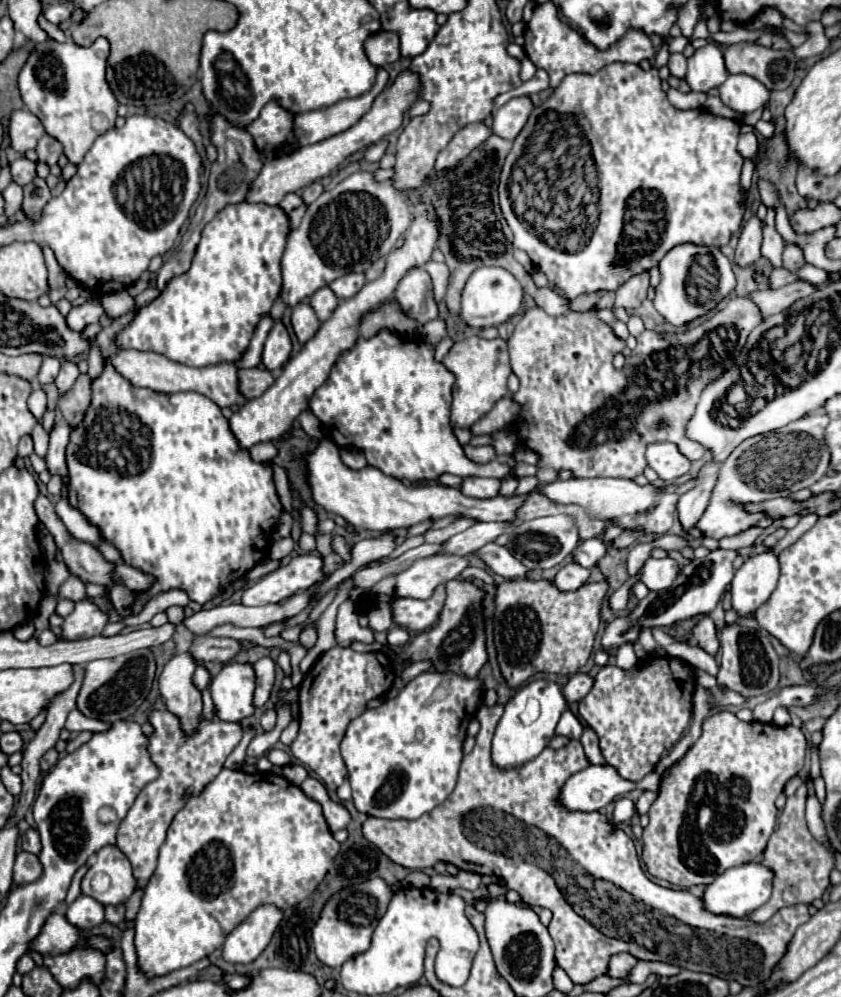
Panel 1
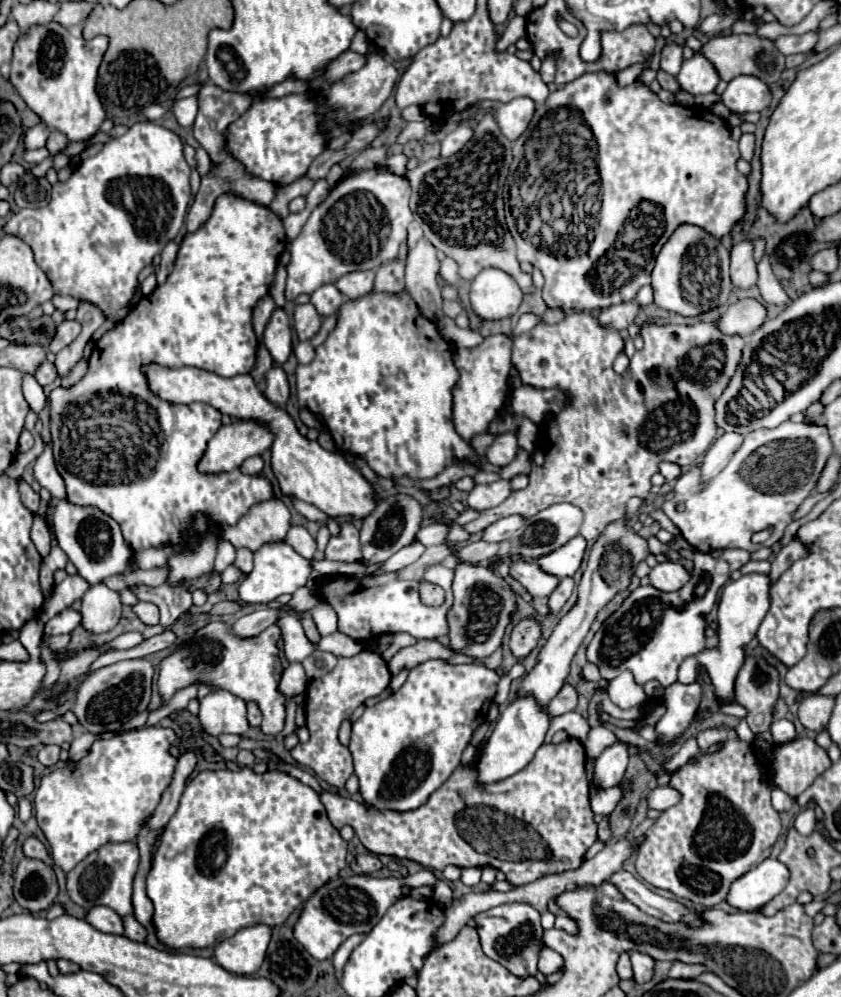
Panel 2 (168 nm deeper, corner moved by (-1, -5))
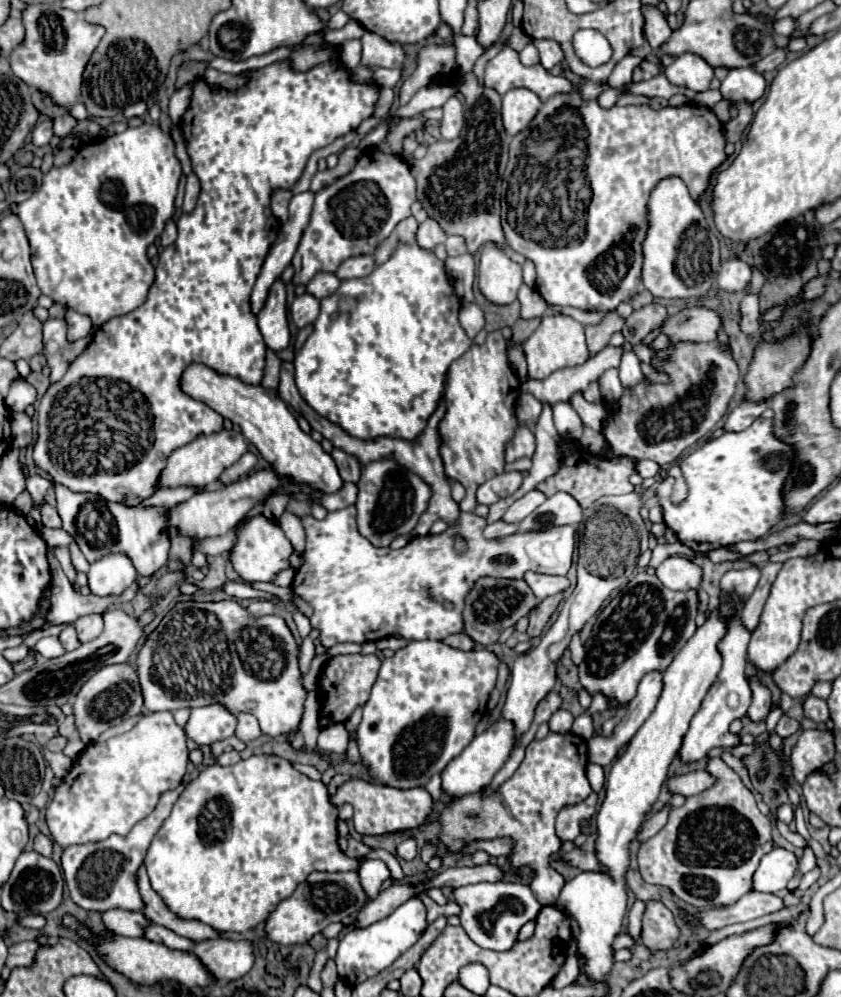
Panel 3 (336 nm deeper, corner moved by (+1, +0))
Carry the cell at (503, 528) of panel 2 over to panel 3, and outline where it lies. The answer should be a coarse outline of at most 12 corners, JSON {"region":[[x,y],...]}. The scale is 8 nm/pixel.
{"region":[[531,490],[505,512],[505,522],[521,522],[547,500],[541,490]]}

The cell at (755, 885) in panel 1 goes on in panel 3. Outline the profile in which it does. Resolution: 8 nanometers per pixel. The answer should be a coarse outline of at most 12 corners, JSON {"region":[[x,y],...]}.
{"region":[[785,848],[761,858],[753,890],[783,892],[799,858]]}

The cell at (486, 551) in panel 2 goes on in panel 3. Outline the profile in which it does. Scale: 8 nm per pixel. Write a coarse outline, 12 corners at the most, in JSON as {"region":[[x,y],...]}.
{"region":[[497,520],[485,528],[485,538],[501,538],[519,530],[519,524]]}

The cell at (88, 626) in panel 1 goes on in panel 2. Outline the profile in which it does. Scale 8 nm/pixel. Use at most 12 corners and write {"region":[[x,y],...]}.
{"region":[[103,583],[81,599],[87,633],[111,631],[121,619],[119,595]]}

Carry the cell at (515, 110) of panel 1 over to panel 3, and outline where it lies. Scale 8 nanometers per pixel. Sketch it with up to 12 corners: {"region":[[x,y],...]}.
{"region":[[527,88],[503,96],[503,126],[519,134],[535,118],[541,98]]}

